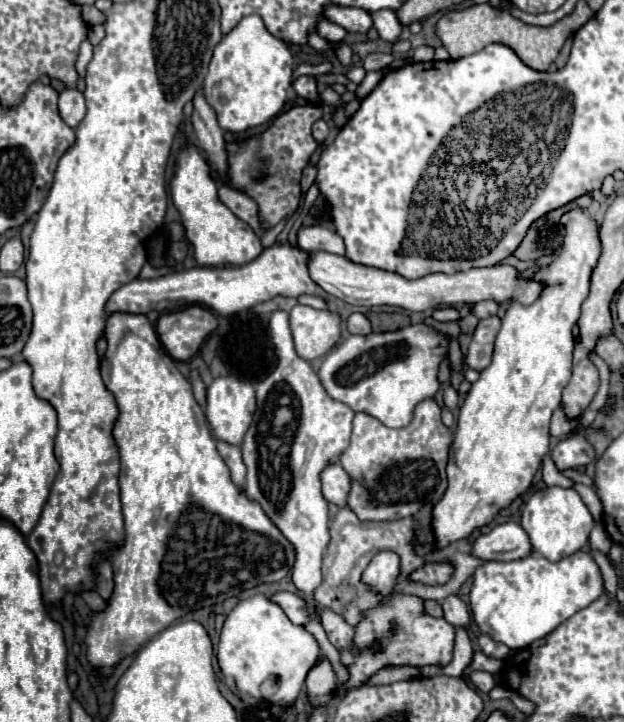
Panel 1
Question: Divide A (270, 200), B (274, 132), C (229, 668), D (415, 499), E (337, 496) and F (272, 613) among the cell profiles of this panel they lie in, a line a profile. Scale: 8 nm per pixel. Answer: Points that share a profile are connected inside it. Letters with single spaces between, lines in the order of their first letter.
A B
C F
D
E

